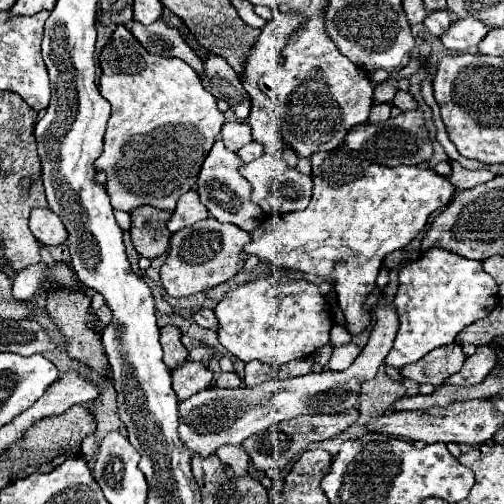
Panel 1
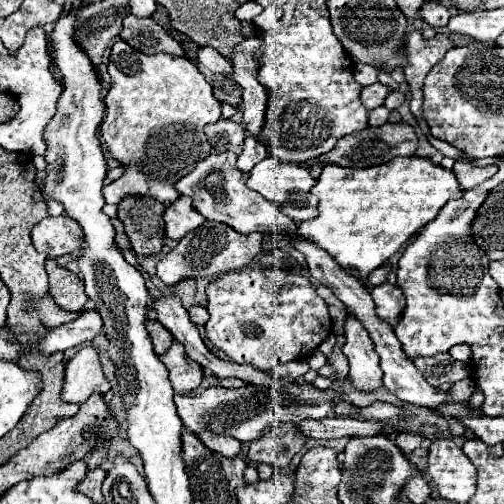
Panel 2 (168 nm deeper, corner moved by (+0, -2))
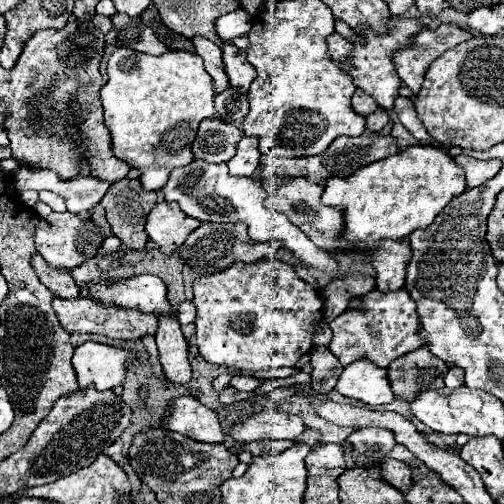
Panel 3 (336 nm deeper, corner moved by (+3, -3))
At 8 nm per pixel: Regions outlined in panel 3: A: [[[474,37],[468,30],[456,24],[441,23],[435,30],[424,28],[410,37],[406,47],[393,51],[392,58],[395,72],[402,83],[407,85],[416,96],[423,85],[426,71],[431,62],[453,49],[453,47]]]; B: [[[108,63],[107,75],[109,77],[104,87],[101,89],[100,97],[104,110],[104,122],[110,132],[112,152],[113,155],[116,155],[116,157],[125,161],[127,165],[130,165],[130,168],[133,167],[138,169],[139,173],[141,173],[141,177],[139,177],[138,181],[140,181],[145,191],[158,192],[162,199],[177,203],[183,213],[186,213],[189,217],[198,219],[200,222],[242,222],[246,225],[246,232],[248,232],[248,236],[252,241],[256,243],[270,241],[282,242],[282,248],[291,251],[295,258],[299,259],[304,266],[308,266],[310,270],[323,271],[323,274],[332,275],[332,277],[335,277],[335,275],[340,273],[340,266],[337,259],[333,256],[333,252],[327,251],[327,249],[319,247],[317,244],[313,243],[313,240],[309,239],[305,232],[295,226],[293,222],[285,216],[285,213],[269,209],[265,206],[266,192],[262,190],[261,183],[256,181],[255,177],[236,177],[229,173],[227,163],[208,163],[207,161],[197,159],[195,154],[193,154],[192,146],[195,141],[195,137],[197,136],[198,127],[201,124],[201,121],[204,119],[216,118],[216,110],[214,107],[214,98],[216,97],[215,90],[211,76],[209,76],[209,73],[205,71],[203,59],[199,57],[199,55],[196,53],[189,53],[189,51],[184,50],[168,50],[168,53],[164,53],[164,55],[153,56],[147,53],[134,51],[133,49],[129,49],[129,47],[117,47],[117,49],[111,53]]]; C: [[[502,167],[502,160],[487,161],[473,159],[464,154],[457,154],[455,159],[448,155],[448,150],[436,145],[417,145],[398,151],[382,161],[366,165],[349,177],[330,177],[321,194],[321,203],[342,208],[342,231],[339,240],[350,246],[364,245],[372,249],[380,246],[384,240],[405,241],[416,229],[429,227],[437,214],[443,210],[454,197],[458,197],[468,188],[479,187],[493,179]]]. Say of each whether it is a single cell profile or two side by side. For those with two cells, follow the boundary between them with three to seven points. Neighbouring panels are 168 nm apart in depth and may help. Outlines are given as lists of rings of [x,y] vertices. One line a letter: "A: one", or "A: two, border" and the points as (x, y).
A: one
B: two, border (195, 159), (183, 166), (176, 167), (169, 174), (160, 193)
C: two, border (454, 159), (465, 175), (467, 188)

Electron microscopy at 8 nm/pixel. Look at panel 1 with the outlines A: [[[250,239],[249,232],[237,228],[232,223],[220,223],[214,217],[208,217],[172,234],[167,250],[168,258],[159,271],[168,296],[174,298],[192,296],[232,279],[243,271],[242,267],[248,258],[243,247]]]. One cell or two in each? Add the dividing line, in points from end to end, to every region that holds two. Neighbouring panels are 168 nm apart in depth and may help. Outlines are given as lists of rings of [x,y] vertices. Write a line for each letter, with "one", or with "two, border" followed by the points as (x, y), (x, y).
A: one

